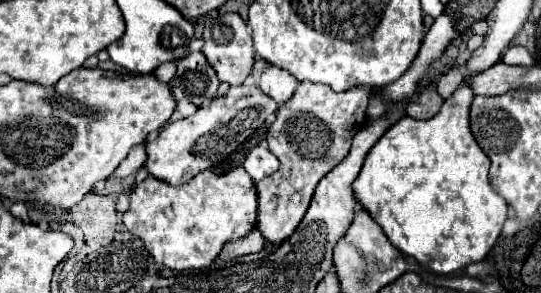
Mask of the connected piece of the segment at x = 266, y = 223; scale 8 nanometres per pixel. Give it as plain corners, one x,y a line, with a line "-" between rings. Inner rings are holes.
302,82
294,96
276,112
276,122
268,130
270,152
280,160
276,174
262,178
258,190
258,230
272,244
282,244
300,224
310,206
318,182
348,154
354,134
366,118
370,86
354,86
346,92
332,92
330,86

